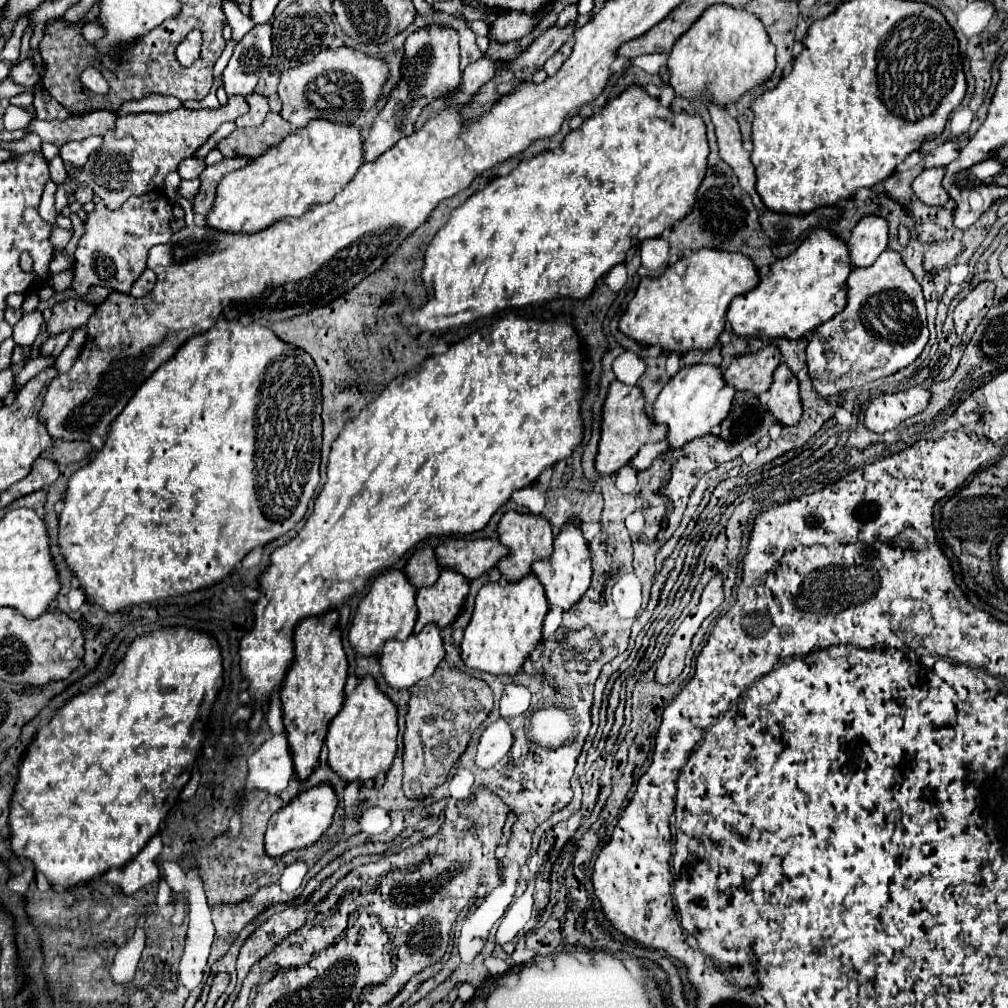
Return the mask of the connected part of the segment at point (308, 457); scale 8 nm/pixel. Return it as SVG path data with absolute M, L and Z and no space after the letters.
M221 316L213 330L207 330L205 334L193 336L189 342L185 342L185 346L181 346L181 350L169 362L165 362L165 366L157 368L139 386L125 410L111 424L107 442L99 454L69 478L65 508L59 514L59 546L67 558L69 568L81 580L87 598L113 614L133 604L193 592L225 578L255 546L263 546L287 534L305 516L313 490L319 484L319 452L323 434L321 404L321 376L313 364L313 358L299 346L281 342L281 338L277 338L271 328L255 322L243 326L239 320L227 320Z

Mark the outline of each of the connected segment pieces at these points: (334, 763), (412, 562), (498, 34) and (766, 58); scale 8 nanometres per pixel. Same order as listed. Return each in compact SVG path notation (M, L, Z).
M363 676L357 688L345 698L341 712L329 724L325 744L329 748L329 766L347 782L361 780L363 784L371 784L381 770L389 770L397 752L397 706L389 700L389 696L385 696L385 692L377 686L377 680L373 676Z
M425 544L423 548L419 548L407 562L405 566L405 574L407 578L411 580L413 586L417 588L423 588L423 586L431 586L437 582L439 578L439 564L437 564L437 558L435 558L435 552L429 544Z
M553 2L543 4L541 10L535 14L525 14L525 12L513 12L505 10L499 14L497 22L493 22L489 30L489 38L495 38L497 42L511 42L511 40L521 40L525 34L533 32L537 28L537 22L553 10Z
M713 4L675 42L675 46L669 54L667 66L671 72L669 84L677 96L701 98L701 100L705 96L709 96L713 102L725 106L725 104L733 104L743 92L751 90L753 86L763 84L773 74L773 70L775 70L775 46L769 42L767 30L757 16L749 14L747 10L741 10L741 8L737 10L733 6L727 6L727 4Z

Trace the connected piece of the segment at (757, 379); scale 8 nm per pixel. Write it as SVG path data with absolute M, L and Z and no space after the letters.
M767 344L753 354L741 354L733 358L731 366L723 372L723 378L735 390L749 390L753 394L767 392L773 384L773 370L781 362L777 346Z

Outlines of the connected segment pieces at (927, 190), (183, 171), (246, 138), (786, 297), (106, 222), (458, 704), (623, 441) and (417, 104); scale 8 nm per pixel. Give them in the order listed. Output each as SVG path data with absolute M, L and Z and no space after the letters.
M945 166L939 168L925 168L913 182L915 194L929 206L945 206L949 200L949 194L945 194L945 188L941 186L941 178L945 174Z
M191 156L191 158L185 158L185 162L181 162L177 172L183 180L193 180L203 172L203 168L205 168L205 162L197 156Z
M269 112L265 122L257 128L237 128L233 134L217 142L217 150L225 158L257 158L271 144L281 142L291 132L291 126L277 114Z
M825 228L813 230L801 246L771 266L769 274L761 278L753 292L737 296L729 310L727 320L737 336L757 338L803 338L807 330L821 326L847 304L847 278L851 274L851 254L847 244Z
M153 190L143 194L141 198L129 198L125 206L117 210L109 210L103 206L101 198L93 198L95 208L87 214L83 222L83 236L79 238L75 250L75 278L73 290L79 296L85 296L91 286L99 284L105 288L113 288L117 292L129 294L131 284L143 274L147 268L149 250L161 242L169 242L173 236L171 220L173 220L173 202L165 196L163 190Z
M453 666L437 668L433 676L411 688L407 730L403 734L403 790L407 798L421 800L445 782L449 770L465 752L471 734L485 722L491 708L493 692L489 686Z
M615 380L609 388L609 396L603 406L603 426L599 440L599 454L595 458L595 468L601 474L613 474L639 452L643 444L665 440L665 426L657 426L645 410L645 396L639 386L627 386Z
M431 24L425 26L405 40L405 54L401 64L401 82L393 88L387 98L387 104L377 114L367 138L365 138L365 162L377 160L381 154L391 150L397 140L411 136L415 132L415 122L421 110L431 104L435 98L445 96L451 88L457 88L461 82L459 68L459 38L451 26Z

